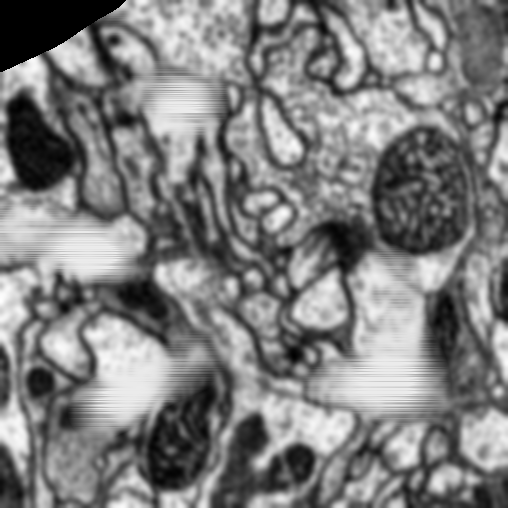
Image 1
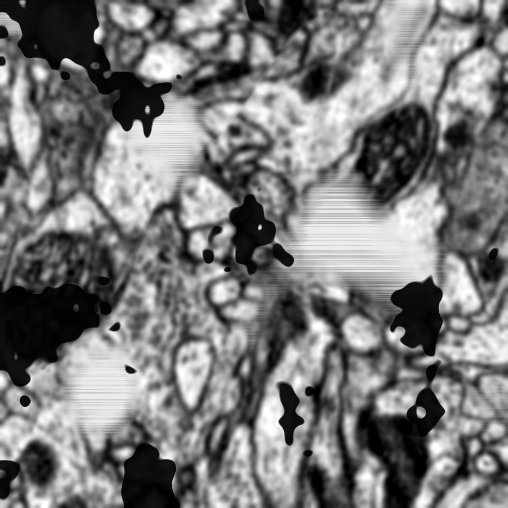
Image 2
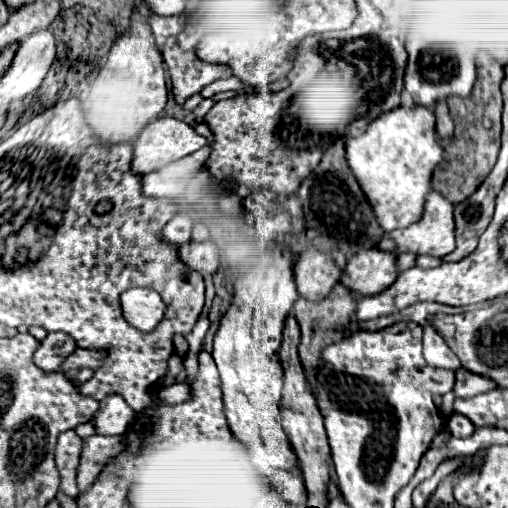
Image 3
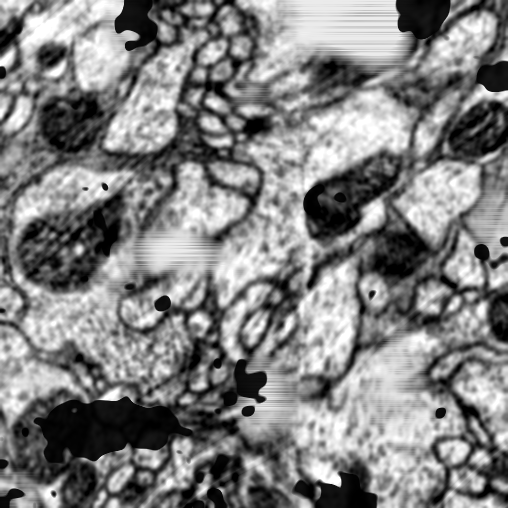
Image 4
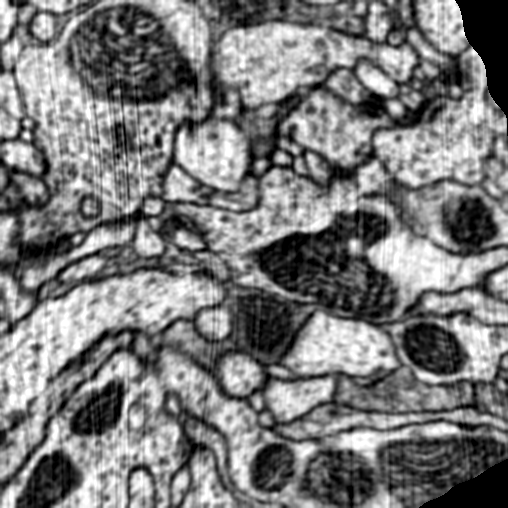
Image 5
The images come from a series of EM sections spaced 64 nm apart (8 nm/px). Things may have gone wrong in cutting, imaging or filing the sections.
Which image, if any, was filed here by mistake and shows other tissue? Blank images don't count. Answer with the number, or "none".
none

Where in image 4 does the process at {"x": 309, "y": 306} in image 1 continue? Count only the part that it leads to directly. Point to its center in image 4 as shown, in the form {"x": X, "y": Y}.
{"x": 197, "y": 204}

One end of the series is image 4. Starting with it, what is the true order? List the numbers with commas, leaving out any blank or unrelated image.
4, 5, 3, 2, 1

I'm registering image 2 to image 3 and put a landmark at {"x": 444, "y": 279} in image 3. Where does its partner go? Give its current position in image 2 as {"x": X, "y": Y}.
{"x": 481, "y": 339}

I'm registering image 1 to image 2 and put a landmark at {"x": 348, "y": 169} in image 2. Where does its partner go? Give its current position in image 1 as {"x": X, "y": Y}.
{"x": 217, "y": 421}

